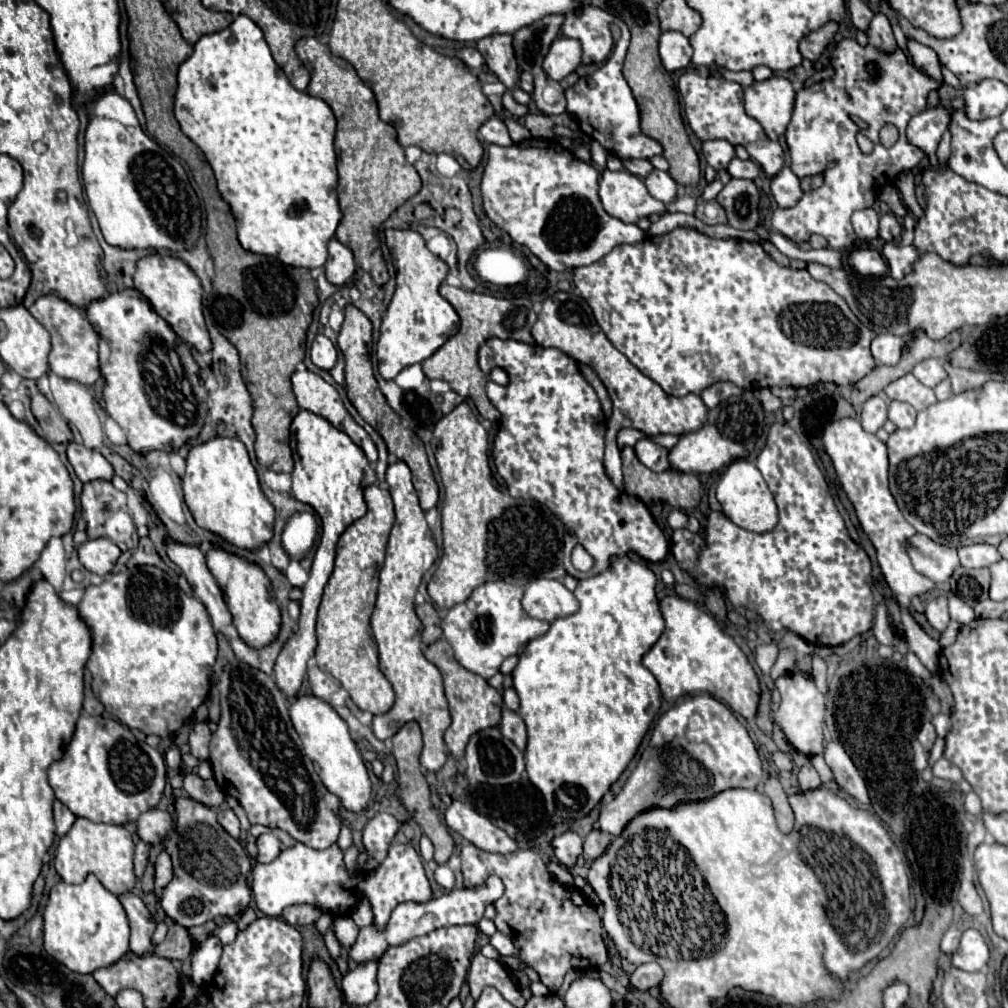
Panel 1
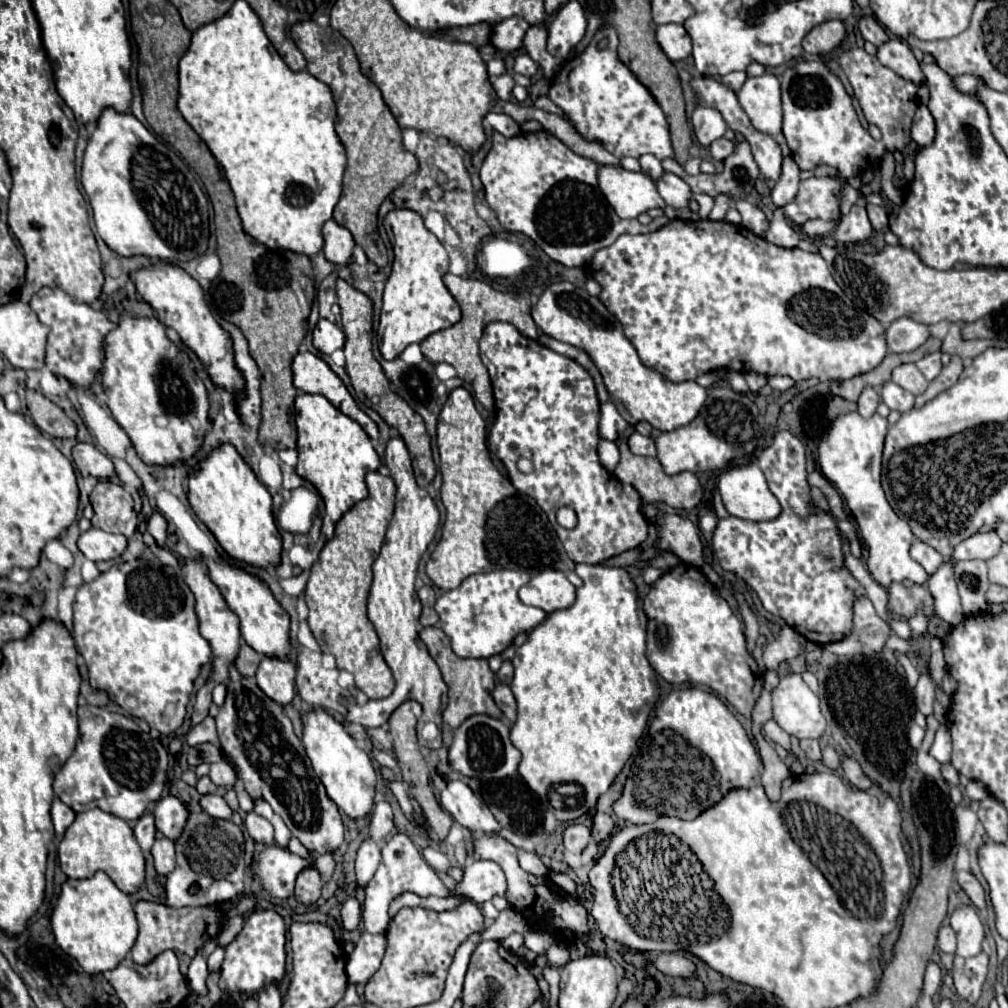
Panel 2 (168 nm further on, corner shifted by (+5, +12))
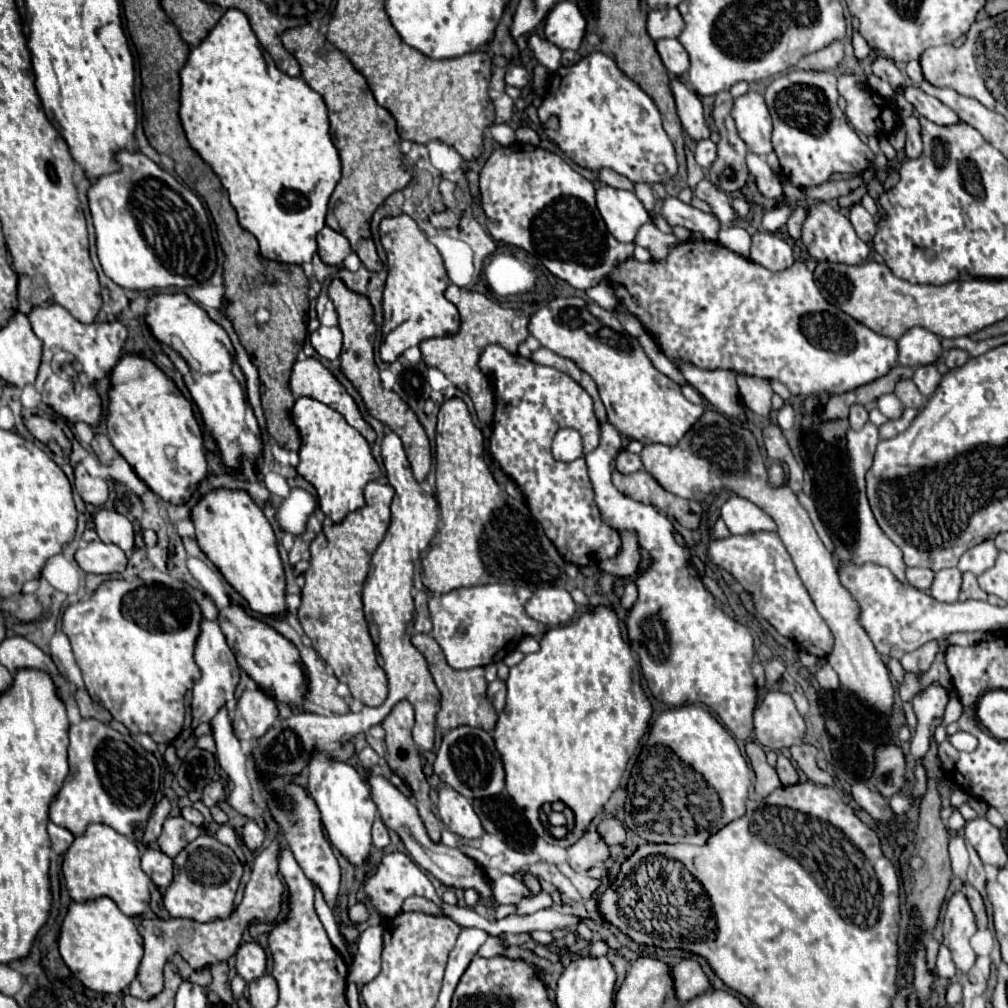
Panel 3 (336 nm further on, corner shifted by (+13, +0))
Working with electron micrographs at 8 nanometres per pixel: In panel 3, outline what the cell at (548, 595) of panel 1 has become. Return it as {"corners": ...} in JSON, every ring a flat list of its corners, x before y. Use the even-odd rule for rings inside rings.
{"corners":[[539,588,525,604,525,612,545,626,559,626,571,620,575,602,565,588]]}

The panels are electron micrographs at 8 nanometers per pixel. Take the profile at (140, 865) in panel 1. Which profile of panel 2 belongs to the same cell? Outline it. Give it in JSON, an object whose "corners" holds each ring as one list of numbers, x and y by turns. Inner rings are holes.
{"corners":[[151,812,143,814,143,816,137,820,137,824,135,824,133,830,135,830,135,838,137,838,139,846,143,848,143,852,149,852,151,846,153,846,153,840,155,840,155,832,157,832,153,814,151,814]]}

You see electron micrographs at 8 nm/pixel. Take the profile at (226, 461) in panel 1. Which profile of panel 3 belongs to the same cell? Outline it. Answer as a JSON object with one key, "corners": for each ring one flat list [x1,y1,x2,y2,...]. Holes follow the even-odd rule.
{"corners":[[215,488,203,494,191,508,191,520,195,524,199,548,219,568,225,580,249,602,253,612,265,616,287,614,285,572,273,528,245,490]]}

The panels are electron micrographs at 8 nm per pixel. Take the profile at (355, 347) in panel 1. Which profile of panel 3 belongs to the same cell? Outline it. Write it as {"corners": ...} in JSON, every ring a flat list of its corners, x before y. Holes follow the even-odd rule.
{"corners":[[333,280,329,284,329,298,335,304,335,310,339,314,339,330,343,334,343,352,339,356,341,360,341,372,347,376,347,380,355,386,355,390,361,394,367,412,377,418,379,422,383,422,385,426,391,428,391,432,395,432,405,446,407,452,407,460,411,464,411,472,417,478,417,482,423,482,429,468,431,468,431,448,429,448,429,440,427,434,423,430,423,426,419,424,417,416,413,414,413,410,395,394,389,390,383,390,381,380,379,380,379,370,375,366,373,360,373,340,375,340,375,324,373,324,373,308,369,304,369,300,361,294,351,292,341,280]]}

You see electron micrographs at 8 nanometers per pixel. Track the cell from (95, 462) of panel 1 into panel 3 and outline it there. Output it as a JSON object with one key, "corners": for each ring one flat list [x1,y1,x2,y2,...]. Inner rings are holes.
{"corners":[[83,464,75,466,75,490,83,498,83,502,93,504,99,508,105,504,109,497,109,487,103,478,91,476]]}

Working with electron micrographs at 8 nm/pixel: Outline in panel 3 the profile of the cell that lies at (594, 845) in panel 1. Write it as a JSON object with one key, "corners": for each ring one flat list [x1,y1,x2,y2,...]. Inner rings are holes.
{"corners":[[609,818,599,824,599,834,607,844,623,844,625,842,625,828,619,820]]}

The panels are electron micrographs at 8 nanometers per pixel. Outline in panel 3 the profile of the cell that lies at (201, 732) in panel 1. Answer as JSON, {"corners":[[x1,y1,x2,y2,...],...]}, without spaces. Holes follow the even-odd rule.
{"corners":[[201,618,201,634,197,638,197,646,195,646,195,662,201,670,201,680,195,682,195,692,193,692,193,700,191,700,191,728,197,728,201,722,209,722,217,710,233,698,233,692,239,684,239,666,235,660,235,654,231,652,225,634,221,632,219,624,207,618]]}

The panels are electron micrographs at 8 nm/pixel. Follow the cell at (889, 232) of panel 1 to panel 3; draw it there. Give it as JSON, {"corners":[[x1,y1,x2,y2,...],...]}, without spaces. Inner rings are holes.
{"corners":[[855,204,851,208,851,214,849,214,849,220,857,232,857,236,863,240,863,242,871,242,873,236,875,236,875,222,873,222,873,216,861,206,861,204]]}

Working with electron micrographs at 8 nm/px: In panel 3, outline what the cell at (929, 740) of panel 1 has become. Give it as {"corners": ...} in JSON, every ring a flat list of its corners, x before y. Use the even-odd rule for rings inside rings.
{"corners":[[927,642,927,644,923,644,921,648,917,648,917,650,909,652,909,654,905,654,905,656,901,658,901,666,903,666,907,672,919,676,921,672,927,672,927,670,929,670,929,666,931,666,931,662,935,660,935,654,937,654,937,652,939,652,937,642]]}

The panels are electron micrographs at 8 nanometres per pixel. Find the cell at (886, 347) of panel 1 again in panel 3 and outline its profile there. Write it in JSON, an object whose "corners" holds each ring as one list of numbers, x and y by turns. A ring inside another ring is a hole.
{"corners":[[913,328,905,332,897,340,897,360,903,366,923,366,933,364,941,354,941,342,939,338,925,330,925,328]]}

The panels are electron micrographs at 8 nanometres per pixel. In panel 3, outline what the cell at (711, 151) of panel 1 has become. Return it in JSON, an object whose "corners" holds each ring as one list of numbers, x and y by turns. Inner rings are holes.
{"corners":[[673,80,671,82,671,90,675,96,675,104,677,104,677,114,679,120,683,124,683,130,695,140,705,140,711,136,711,128,705,122,703,116,703,104,697,98,697,94,693,90,689,90,685,84]]}

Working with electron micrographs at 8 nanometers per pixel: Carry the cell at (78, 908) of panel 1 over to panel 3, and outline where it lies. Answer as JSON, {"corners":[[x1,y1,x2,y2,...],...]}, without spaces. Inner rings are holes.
{"corners":[[107,896,97,900,71,902,63,918,57,944,61,958,75,974,75,978,85,988,107,994,121,994,129,988,143,956,143,938,139,936,137,926]]}

